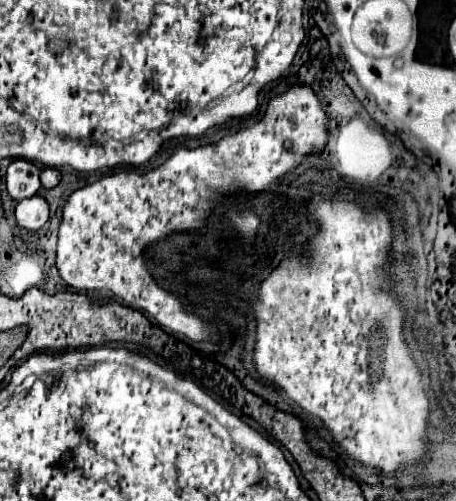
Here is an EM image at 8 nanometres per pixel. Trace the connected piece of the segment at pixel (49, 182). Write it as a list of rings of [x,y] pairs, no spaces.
[[[44,168],[42,174],[40,174],[40,180],[42,180],[44,188],[54,188],[60,182],[60,170],[56,170],[56,168]]]

